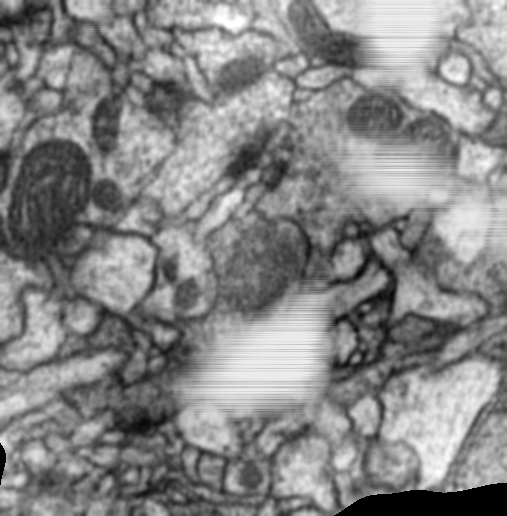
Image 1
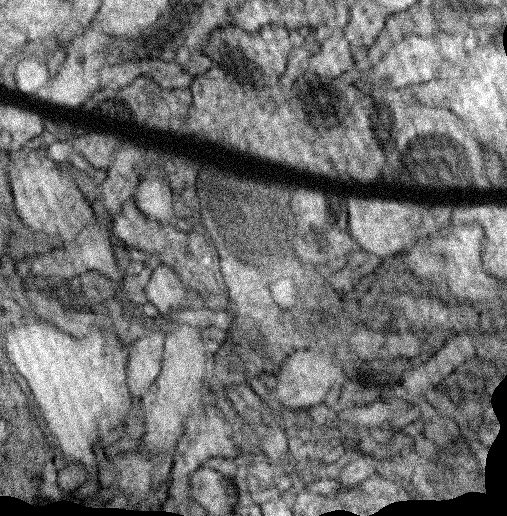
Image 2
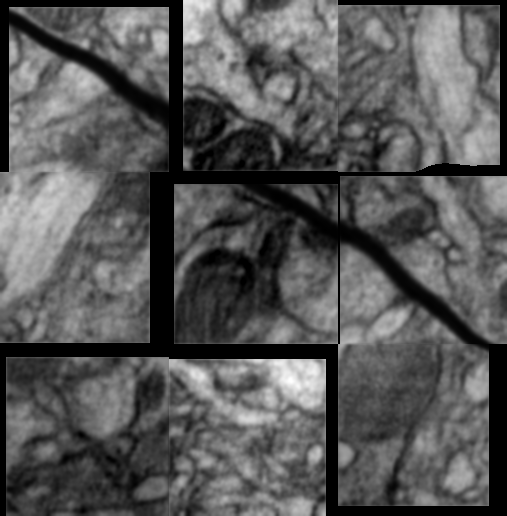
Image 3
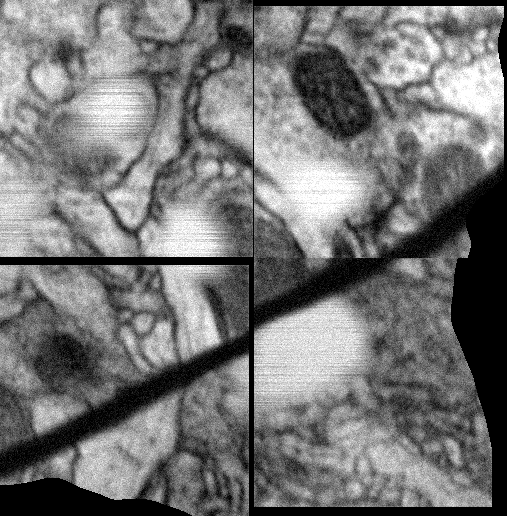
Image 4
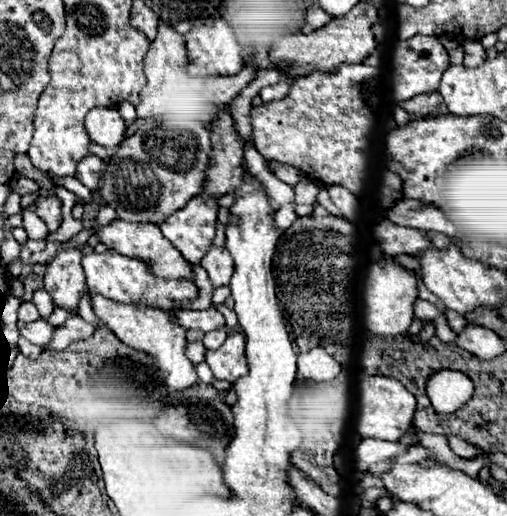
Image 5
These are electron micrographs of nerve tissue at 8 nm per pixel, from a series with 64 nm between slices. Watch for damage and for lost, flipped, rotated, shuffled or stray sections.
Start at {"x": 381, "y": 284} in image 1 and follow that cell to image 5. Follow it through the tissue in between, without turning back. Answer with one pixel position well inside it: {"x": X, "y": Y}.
{"x": 142, "y": 241}

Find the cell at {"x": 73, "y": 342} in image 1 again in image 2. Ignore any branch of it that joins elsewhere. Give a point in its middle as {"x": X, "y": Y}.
{"x": 438, "y": 286}

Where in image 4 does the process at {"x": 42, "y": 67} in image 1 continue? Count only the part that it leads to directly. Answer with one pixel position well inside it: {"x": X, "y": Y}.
{"x": 388, "y": 56}

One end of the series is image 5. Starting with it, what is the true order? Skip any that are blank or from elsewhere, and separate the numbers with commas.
5, 4, 3, 2, 1

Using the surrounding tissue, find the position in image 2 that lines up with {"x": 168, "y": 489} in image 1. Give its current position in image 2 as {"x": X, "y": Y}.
{"x": 341, "y": 448}

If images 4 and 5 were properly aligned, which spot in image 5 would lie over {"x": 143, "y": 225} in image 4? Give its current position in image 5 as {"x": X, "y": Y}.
{"x": 208, "y": 256}

